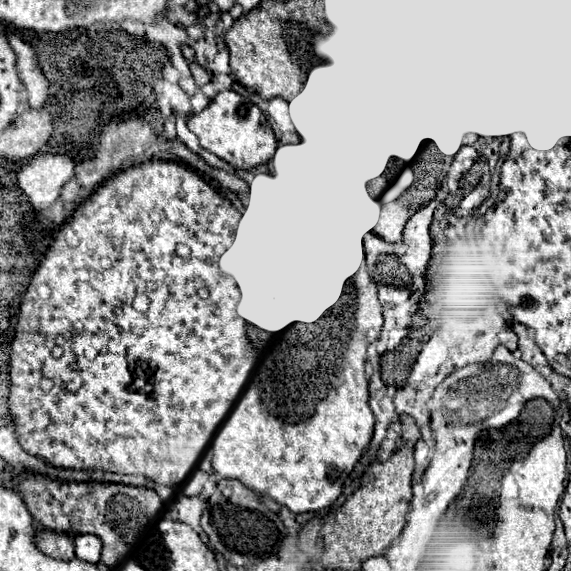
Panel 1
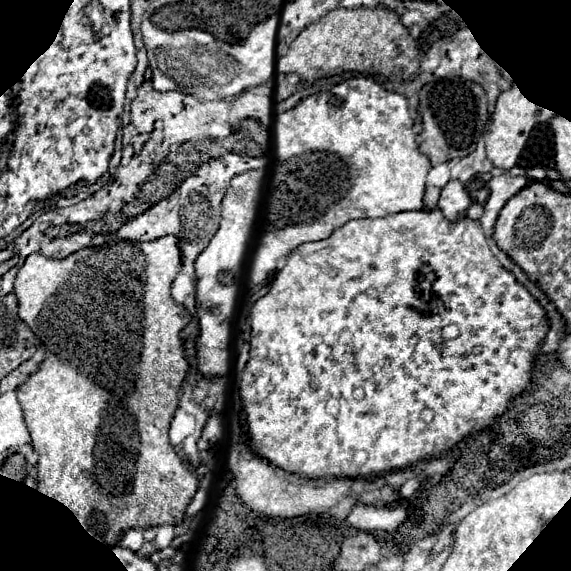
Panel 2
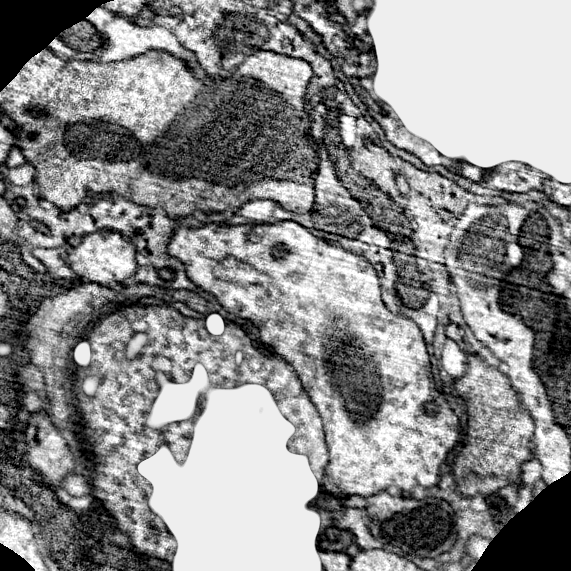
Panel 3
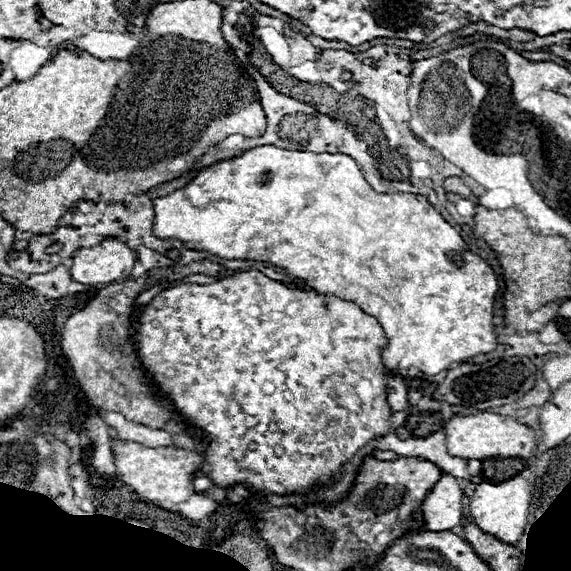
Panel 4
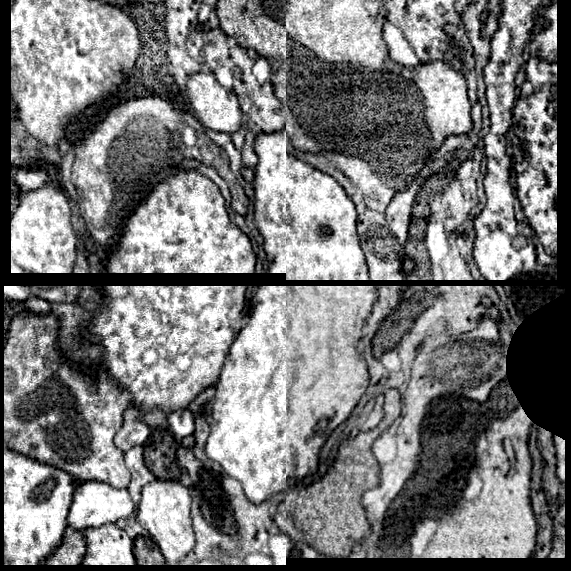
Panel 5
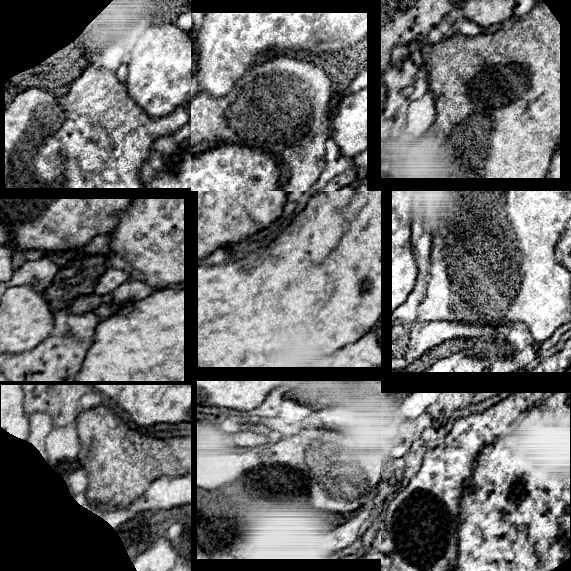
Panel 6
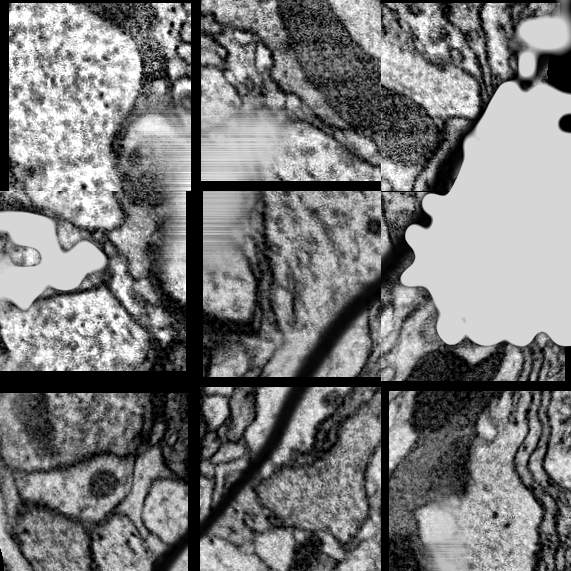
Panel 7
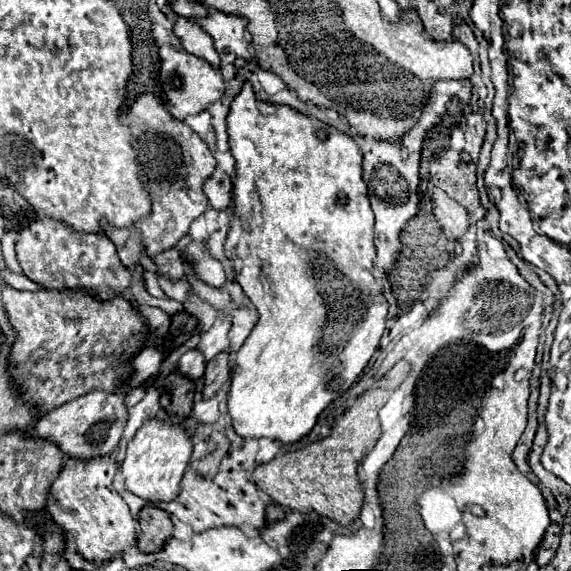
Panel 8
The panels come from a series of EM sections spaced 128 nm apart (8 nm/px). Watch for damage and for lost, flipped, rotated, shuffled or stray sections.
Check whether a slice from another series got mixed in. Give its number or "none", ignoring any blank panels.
none

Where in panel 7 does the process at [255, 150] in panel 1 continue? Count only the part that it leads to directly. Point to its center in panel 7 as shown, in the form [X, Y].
[207, 99]

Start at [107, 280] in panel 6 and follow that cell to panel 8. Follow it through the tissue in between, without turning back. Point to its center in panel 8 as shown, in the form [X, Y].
[192, 365]

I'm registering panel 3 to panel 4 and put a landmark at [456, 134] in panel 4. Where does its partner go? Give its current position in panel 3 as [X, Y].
[474, 286]

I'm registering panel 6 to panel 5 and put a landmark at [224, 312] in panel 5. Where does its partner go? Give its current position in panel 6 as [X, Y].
[227, 237]

